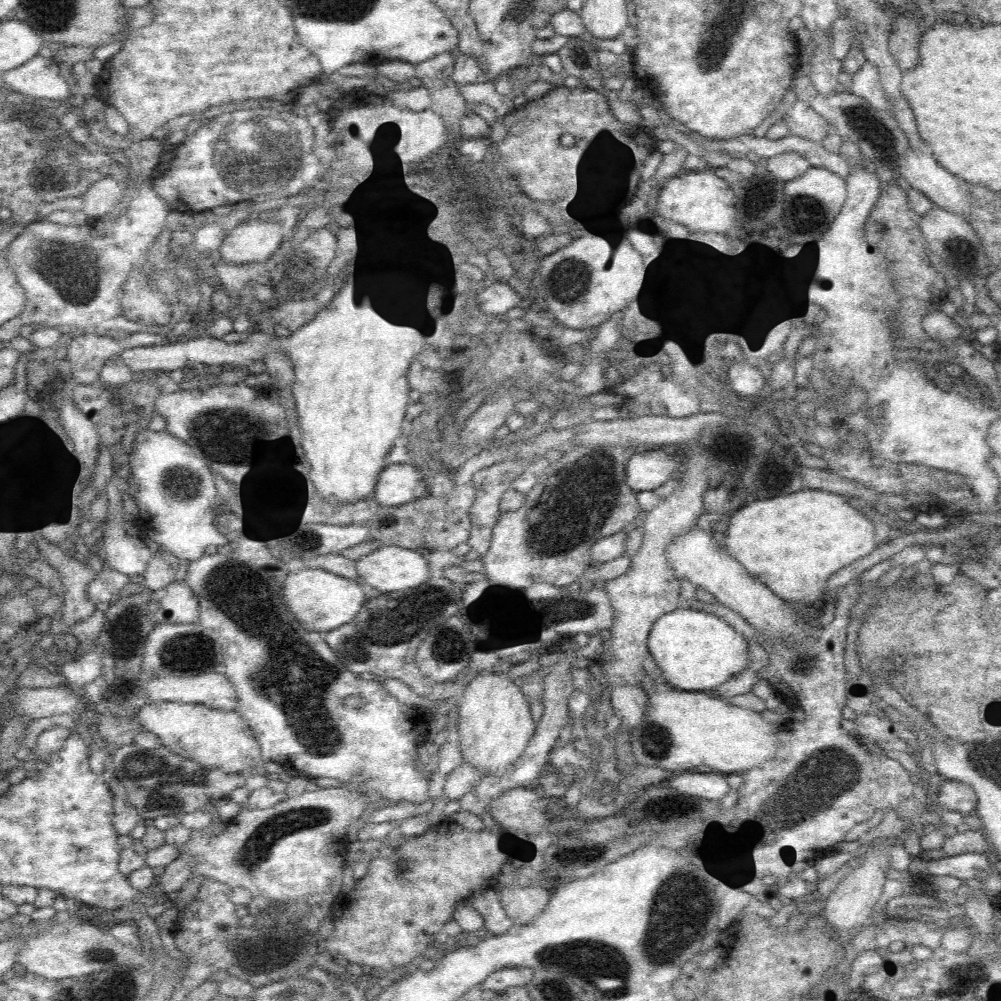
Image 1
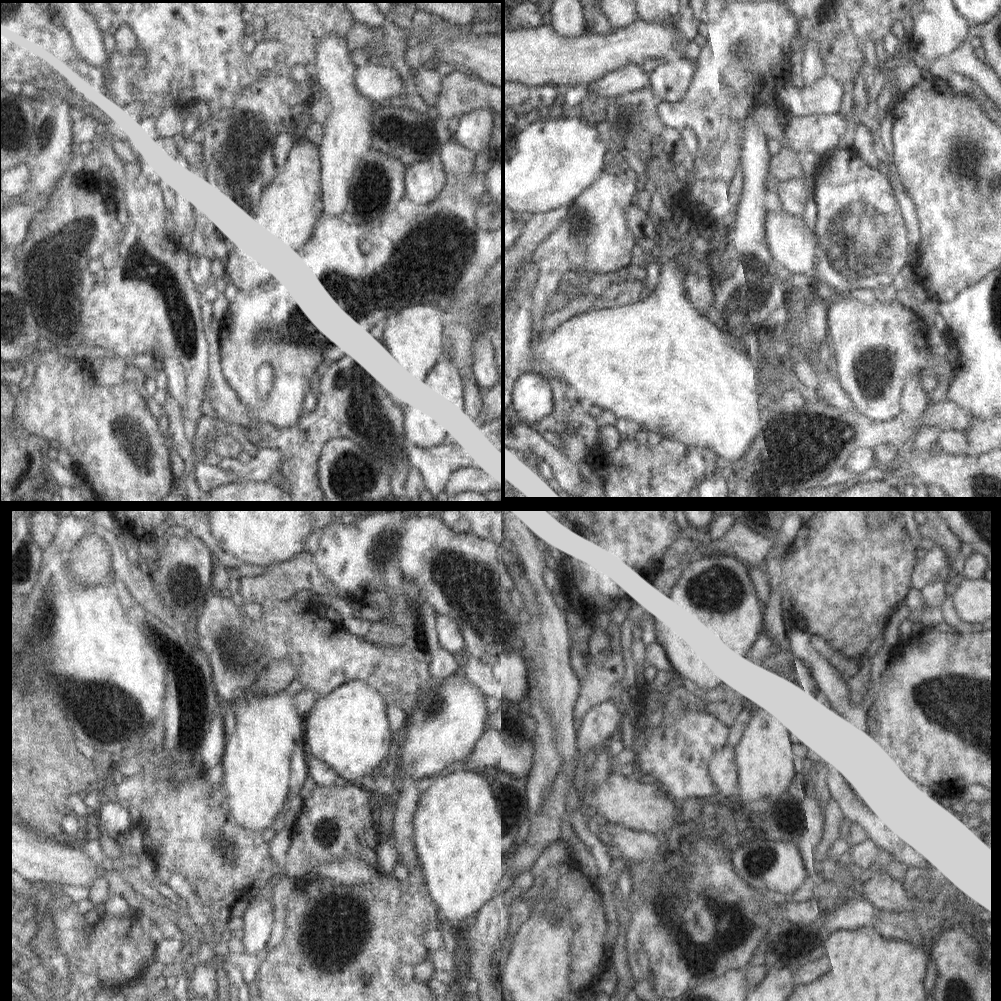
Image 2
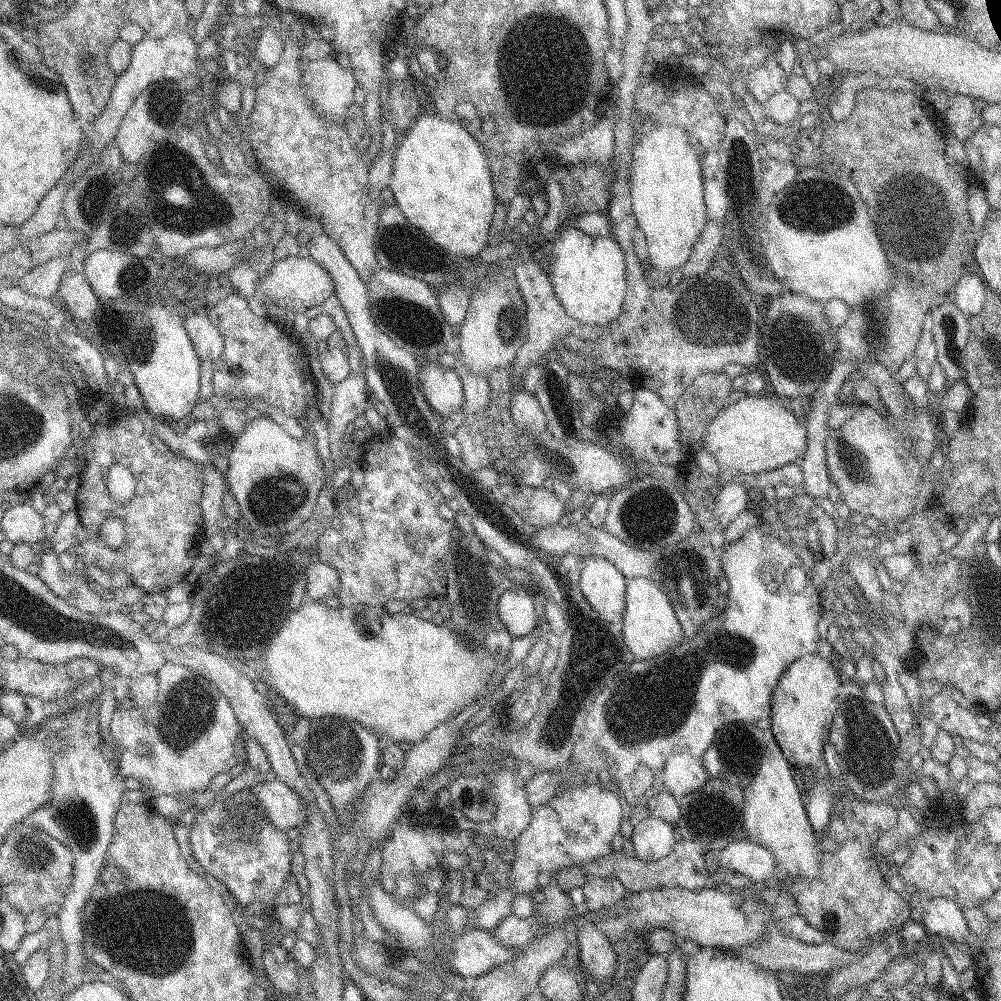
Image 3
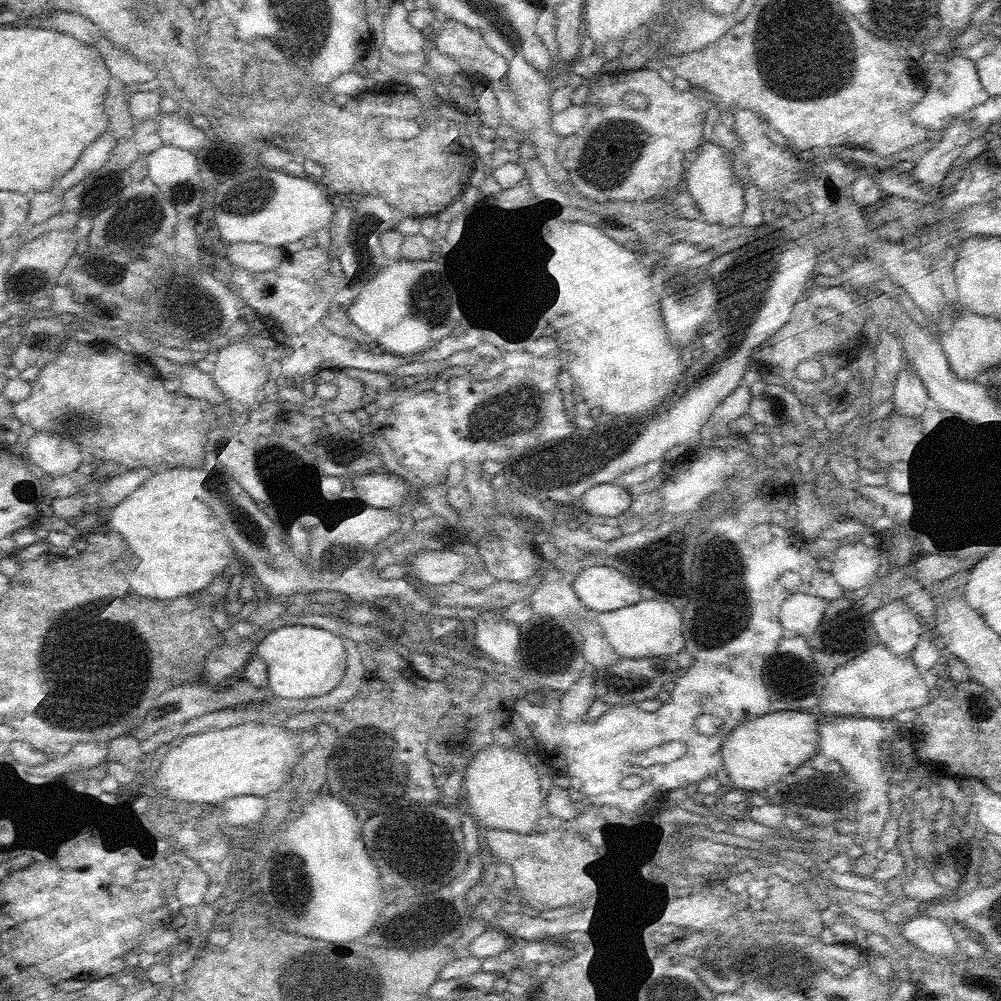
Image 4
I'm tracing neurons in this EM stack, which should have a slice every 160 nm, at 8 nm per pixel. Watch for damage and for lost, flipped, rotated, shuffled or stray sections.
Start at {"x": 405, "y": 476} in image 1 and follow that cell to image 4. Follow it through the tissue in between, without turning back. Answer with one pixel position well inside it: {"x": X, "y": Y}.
{"x": 608, "y": 499}

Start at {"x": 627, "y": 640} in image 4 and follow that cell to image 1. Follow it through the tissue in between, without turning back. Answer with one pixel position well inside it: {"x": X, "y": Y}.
{"x": 324, "y": 602}

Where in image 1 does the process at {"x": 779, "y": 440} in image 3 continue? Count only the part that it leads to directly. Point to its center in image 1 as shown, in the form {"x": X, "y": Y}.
{"x": 495, "y": 725}

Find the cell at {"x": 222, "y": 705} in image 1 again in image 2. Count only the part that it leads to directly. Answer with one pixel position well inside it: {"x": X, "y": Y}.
{"x": 346, "y": 133}

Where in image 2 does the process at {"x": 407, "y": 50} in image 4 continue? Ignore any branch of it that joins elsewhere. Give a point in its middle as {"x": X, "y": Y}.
{"x": 975, "y": 600}

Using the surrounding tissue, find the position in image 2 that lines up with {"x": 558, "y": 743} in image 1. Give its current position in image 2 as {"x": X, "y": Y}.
{"x": 258, "y": 591}

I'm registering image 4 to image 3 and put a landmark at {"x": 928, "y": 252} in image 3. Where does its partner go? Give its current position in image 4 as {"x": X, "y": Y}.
{"x": 370, "y": 991}

